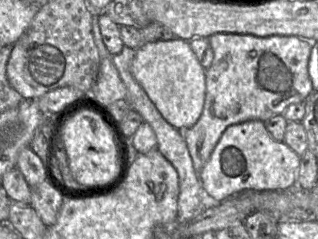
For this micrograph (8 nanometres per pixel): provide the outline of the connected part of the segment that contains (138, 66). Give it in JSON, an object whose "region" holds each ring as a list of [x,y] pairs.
{"region":[[[175,38],[143,44],[136,50],[131,73],[169,124],[180,131],[185,131],[197,123],[202,114],[206,97],[206,69],[200,64],[189,41]]]}

